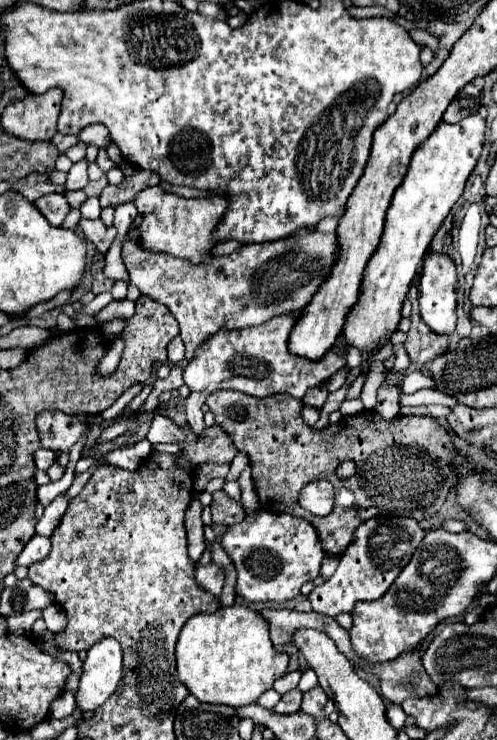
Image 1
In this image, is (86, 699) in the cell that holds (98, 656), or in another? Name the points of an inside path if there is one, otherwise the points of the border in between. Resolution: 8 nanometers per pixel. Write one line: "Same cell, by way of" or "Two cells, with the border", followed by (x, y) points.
Same cell, by way of (98, 672), (89, 693)

